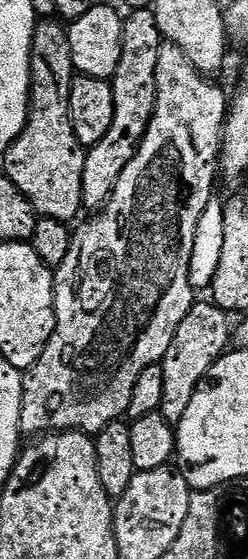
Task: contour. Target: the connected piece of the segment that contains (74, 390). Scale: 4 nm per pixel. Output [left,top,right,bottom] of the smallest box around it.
[21,42,227,436]

